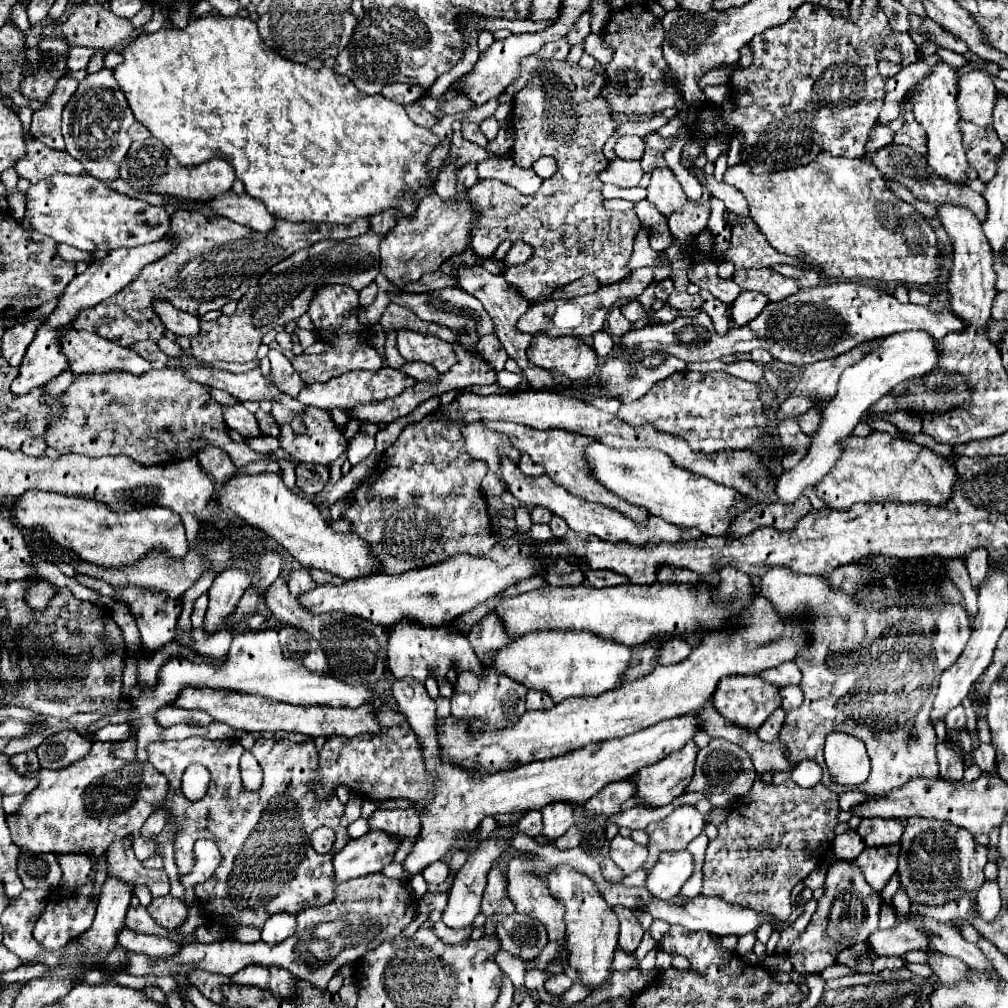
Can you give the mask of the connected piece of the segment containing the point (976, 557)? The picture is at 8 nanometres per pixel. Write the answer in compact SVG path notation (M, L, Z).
M975 548L973 552L967 554L965 562L967 562L967 570L969 570L969 576L971 576L971 582L977 588L983 582L983 576L987 574L987 568L989 568L987 550L985 548Z

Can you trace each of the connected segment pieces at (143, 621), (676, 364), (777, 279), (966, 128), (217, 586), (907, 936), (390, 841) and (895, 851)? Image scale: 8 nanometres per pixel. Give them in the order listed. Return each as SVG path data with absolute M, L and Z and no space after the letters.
M127 586L127 592L115 590L113 600L129 606L137 622L143 648L155 652L175 638L175 624L181 614L181 606L163 592L155 592L151 604L149 596L135 596L135 592L139 592L135 586Z
M663 353L663 356L665 357L664 362L654 369L637 364L635 378L629 378L631 366L629 362L625 362L625 358L609 360L605 362L605 366L601 366L601 382L611 396L619 396L625 404L635 402L641 396L645 396L655 382L687 369L687 363L682 360L667 353Z
M761 268L761 270L737 270L733 278L743 290L763 292L769 300L779 302L799 290L795 278L781 276L777 270Z
M965 120L959 126L963 132L963 148L967 154L967 162L977 170L981 181L989 182L989 176L995 172L995 160L1003 150L995 128L981 128Z
M225 570L221 572L215 580L213 586L209 588L209 608L205 614L205 632L211 636L219 630L231 630L233 622L229 620L239 604L239 598L251 584L251 574L247 570Z
M905 920L891 930L875 930L867 938L867 946L877 956L905 956L905 952L923 950L927 946L927 934L917 922Z
M371 830L365 836L351 840L341 852L335 854L335 882L341 884L351 878L381 872L393 862L399 842L399 836L391 836L383 830Z
M891 844L891 848L865 848L853 862L863 872L865 880L877 892L881 892L897 870L899 852L901 852L899 844Z

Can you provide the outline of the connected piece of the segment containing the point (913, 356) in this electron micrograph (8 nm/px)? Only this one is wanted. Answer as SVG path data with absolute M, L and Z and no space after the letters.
M897 332L895 336L883 338L881 346L867 354L861 362L855 366L849 366L839 380L839 390L833 400L829 400L827 410L823 412L821 424L817 432L811 436L811 444L807 448L805 458L789 472L783 472L777 480L775 492L779 494L779 500L783 504L793 504L805 488L813 488L835 464L835 460L841 456L841 440L851 436L851 430L857 426L861 416L867 414L867 408L879 400L879 396L885 396L891 388L897 384L911 380L915 376L925 376L929 370L937 366L939 350L935 348L935 338L929 334L919 334L919 332Z

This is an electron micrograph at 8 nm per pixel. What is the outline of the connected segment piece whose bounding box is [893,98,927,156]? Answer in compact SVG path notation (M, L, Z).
M907 98L901 100L901 112L905 114L905 124L899 132L895 132L893 144L911 144L911 148L917 148L917 152L927 156L927 134L921 128L921 124L915 120L907 102L909 102Z

